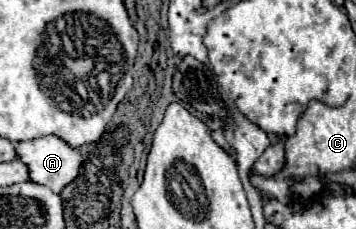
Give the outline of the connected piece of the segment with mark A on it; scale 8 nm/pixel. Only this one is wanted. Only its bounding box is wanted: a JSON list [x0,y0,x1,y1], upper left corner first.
[16,136,82,194]

